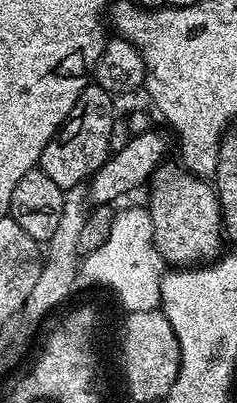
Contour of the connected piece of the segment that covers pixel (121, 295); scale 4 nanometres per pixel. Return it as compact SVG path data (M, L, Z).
M144 206L118 210L111 221L111 234L107 241L103 241L99 249L88 252L79 263L80 278L113 291L126 312L160 308L162 274L163 260L153 243L151 217Z

